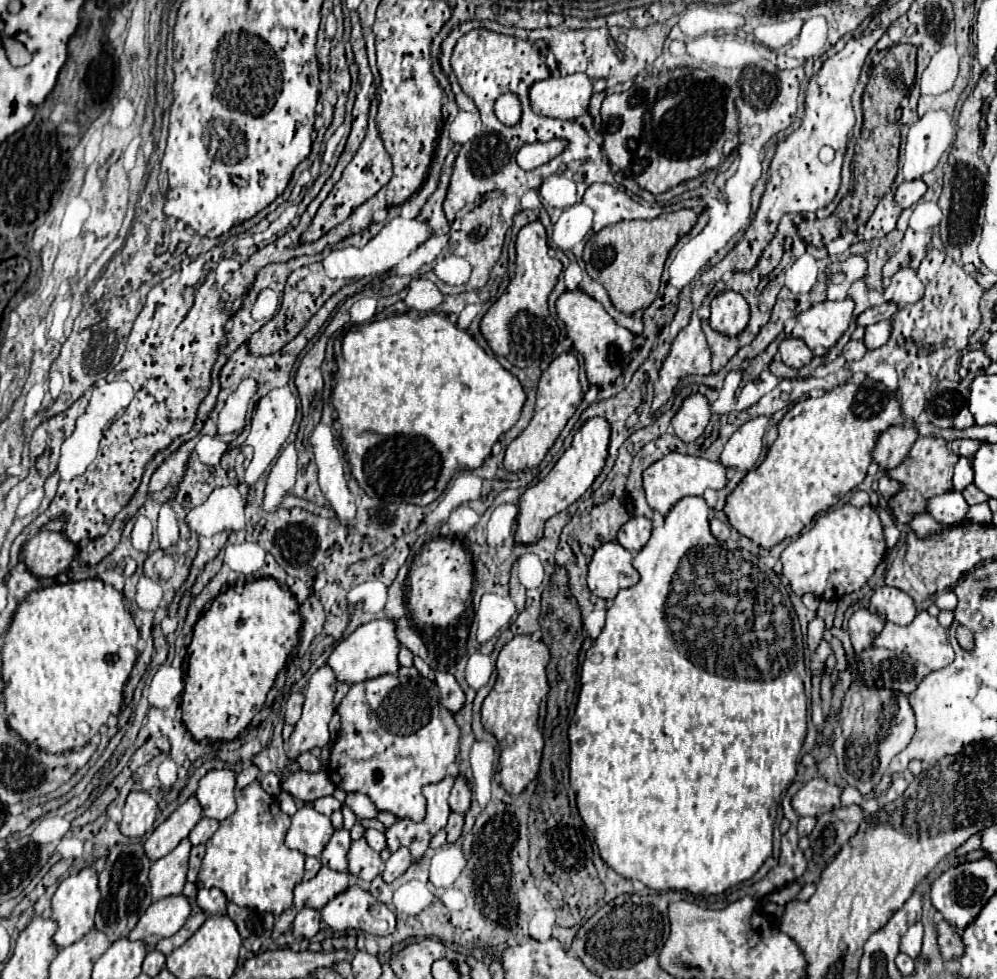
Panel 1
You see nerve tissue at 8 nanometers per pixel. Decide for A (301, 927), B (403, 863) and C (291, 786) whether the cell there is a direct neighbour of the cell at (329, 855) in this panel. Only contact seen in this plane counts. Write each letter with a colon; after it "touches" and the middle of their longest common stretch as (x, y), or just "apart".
A: apart
B: apart
C: apart

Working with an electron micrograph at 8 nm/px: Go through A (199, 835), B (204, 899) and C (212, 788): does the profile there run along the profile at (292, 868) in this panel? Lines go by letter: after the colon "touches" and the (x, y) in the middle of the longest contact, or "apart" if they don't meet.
A: touches (213, 834)
B: touches (216, 888)
C: touches (235, 807)

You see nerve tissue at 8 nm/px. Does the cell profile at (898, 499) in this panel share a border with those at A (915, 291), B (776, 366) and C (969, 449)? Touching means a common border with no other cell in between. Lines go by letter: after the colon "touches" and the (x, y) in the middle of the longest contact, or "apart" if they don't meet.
A: apart
B: apart
C: touches (952, 451)

